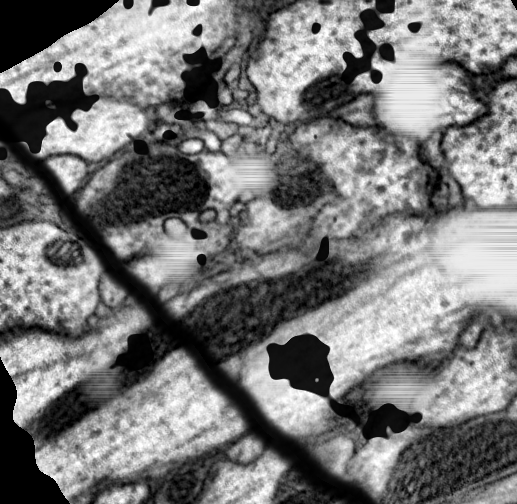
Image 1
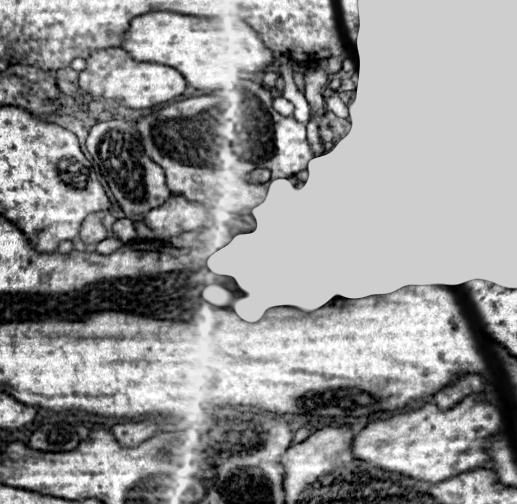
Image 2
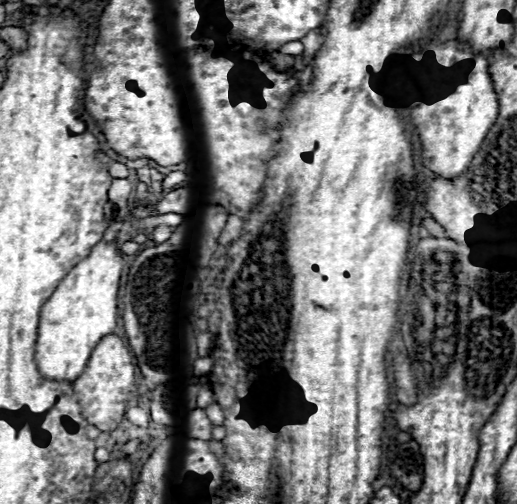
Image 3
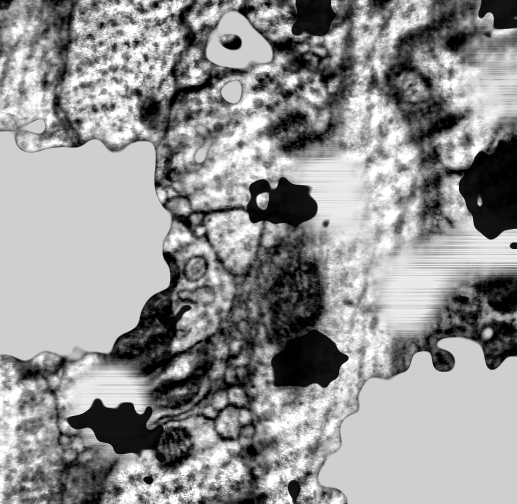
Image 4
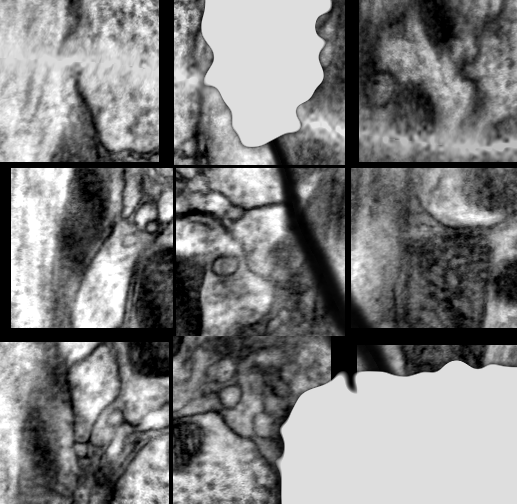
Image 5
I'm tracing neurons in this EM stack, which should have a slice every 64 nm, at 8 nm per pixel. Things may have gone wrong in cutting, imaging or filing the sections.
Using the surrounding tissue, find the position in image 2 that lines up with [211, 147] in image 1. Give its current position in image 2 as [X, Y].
[298, 116]

